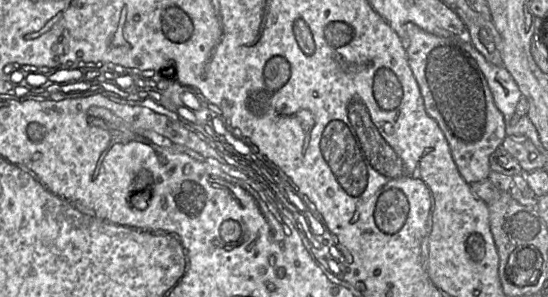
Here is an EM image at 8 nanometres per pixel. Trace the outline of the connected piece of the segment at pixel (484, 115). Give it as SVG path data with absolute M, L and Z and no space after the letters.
M407 22L405 29L409 37L402 38L402 46L406 50L408 64L420 88L425 110L442 130L459 173L468 184L489 179L490 156L501 146L506 132L503 114L494 103L483 72L475 59L461 47L459 38L437 36L420 29L412 22Z

